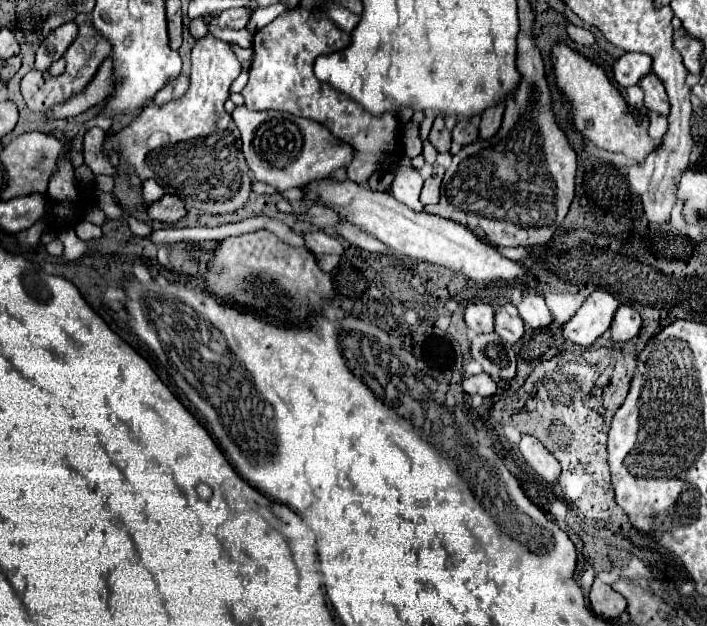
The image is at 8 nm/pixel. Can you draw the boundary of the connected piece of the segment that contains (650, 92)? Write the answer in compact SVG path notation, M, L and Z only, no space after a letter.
M650 72L640 80L640 86L646 94L644 106L648 112L658 112L658 114L668 114L670 112L670 102L668 102L668 94L664 90L664 84L660 82L660 78Z

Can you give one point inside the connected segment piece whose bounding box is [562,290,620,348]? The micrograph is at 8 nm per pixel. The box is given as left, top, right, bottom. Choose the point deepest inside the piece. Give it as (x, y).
(595, 315)

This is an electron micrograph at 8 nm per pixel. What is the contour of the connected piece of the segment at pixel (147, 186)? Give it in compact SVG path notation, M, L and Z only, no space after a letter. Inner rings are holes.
M154 178L142 182L142 196L144 196L144 202L148 202L148 204L150 204L150 202L156 202L156 200L162 198L162 194L164 194L164 190L156 184Z

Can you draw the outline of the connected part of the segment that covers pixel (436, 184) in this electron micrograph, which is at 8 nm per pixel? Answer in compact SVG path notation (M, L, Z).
M434 166L432 176L424 180L424 188L420 192L422 204L436 204L440 200L440 182L444 178L444 166Z

